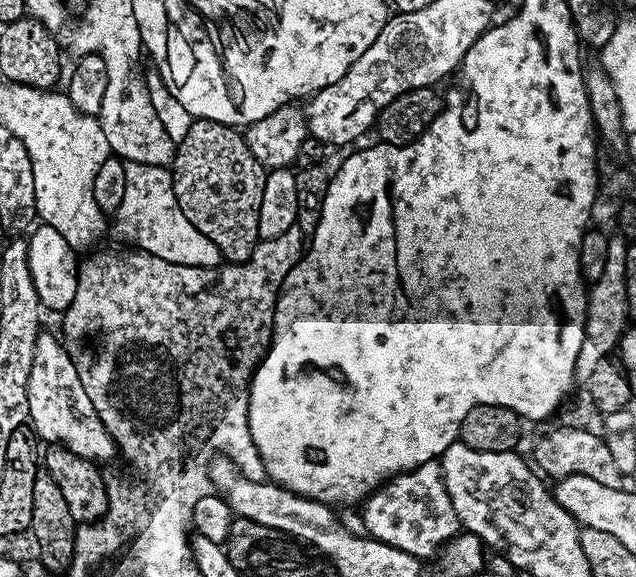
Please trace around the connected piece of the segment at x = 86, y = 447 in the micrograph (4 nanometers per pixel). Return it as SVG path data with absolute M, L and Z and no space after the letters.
M42 333L36 342L34 349L34 361L30 365L30 377L28 378L28 418L37 439L48 445L65 447L74 452L78 457L90 459L97 465L104 465L111 455L117 454L116 442L110 437L110 433L98 417L90 396L86 394L86 385L80 376L81 368L76 367L72 355L48 333Z

